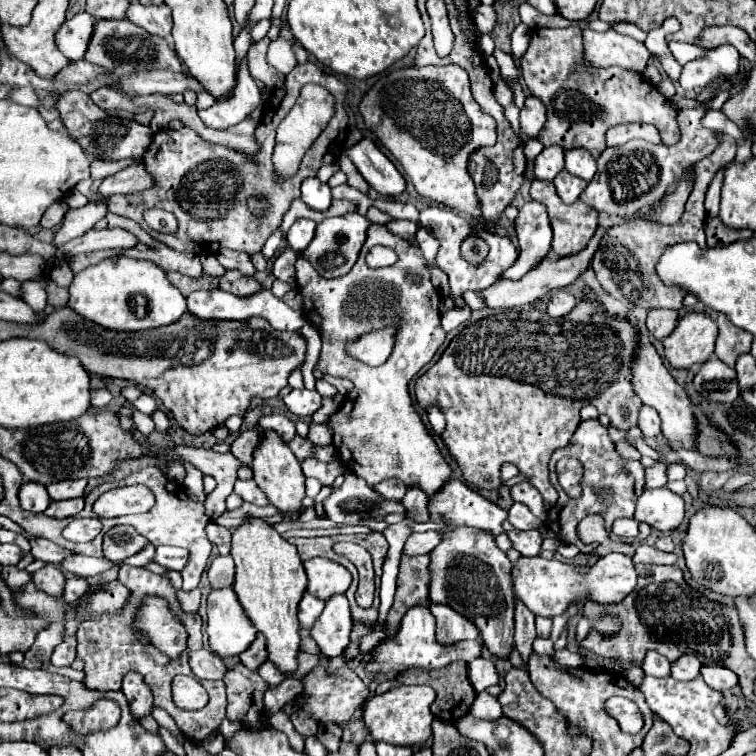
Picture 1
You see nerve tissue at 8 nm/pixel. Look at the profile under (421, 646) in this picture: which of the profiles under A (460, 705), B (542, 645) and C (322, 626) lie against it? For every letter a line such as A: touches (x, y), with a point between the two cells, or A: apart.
A: touches (433, 669)
B: apart
C: apart

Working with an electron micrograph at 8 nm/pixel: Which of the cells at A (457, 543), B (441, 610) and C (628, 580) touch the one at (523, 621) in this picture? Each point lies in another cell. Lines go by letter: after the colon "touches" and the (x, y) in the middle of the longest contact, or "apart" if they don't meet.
A: touches (514, 623)
B: apart
C: touches (526, 606)

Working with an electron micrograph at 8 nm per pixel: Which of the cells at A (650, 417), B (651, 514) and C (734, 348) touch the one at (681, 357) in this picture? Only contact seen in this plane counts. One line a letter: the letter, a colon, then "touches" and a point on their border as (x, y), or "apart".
A: apart
B: apart
C: touches (716, 337)

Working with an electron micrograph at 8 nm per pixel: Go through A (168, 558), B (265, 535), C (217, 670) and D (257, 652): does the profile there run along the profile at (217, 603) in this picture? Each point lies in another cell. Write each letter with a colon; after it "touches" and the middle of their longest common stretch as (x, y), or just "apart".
A: apart
B: touches (244, 609)
C: touches (215, 653)
D: touches (249, 644)

